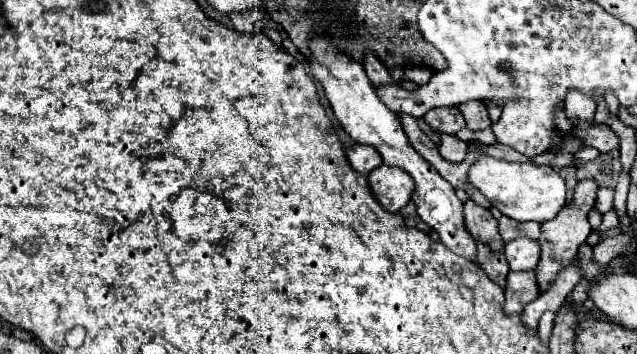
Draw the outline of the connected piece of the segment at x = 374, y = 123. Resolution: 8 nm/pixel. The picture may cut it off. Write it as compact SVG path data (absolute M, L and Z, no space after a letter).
M315 35L311 39L311 75L323 85L325 97L345 133L357 143L375 147L385 165L399 167L413 177L413 203L417 205L417 213L433 231L437 231L439 241L457 255L469 259L471 263L477 263L477 245L471 233L467 233L463 219L463 203L457 199L455 189L411 147L411 143L407 143L407 135L403 135L403 127L397 115L379 101L363 65L347 59L343 51L335 51L335 45L327 37Z

